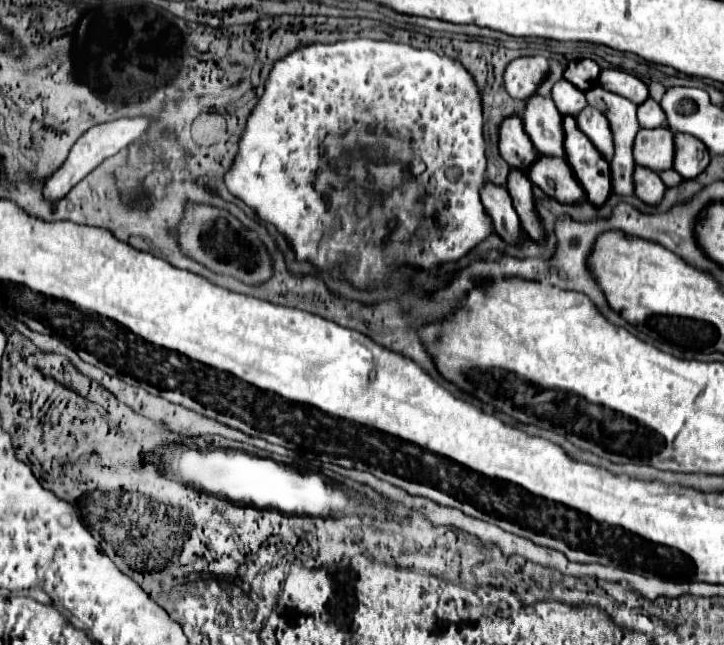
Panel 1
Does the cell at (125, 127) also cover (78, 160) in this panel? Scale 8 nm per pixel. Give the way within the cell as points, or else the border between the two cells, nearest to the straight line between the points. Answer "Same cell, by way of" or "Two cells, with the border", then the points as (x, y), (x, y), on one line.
Same cell, by way of (79, 160)

